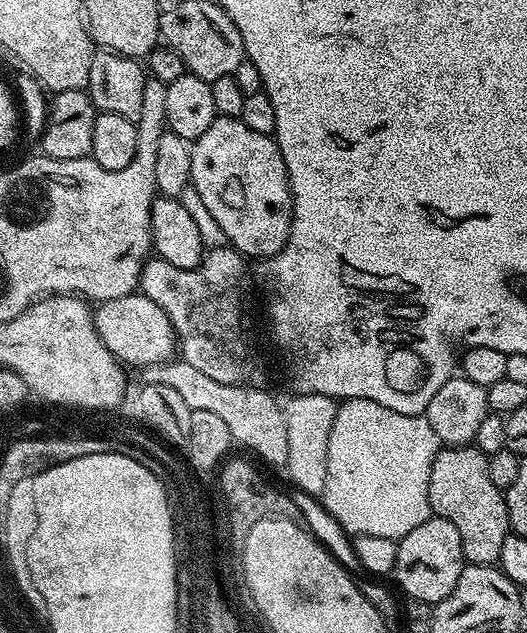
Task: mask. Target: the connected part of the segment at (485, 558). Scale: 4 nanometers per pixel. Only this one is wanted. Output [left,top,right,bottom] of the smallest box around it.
[429,445,511,566]

